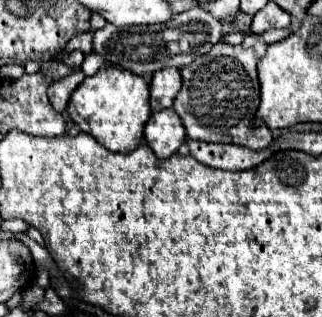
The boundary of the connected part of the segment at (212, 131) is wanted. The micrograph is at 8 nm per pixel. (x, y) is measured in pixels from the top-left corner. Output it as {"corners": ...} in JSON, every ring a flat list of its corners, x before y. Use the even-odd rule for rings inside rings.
{"corners":[[248,35,240,45,216,43,206,55,196,57,192,65,180,69,182,89,176,95,174,111,182,119,186,133,194,141,234,143,252,151,266,149,274,141,268,127,254,127,254,115,260,101,260,83,256,63,264,57,268,43,260,35]]}

